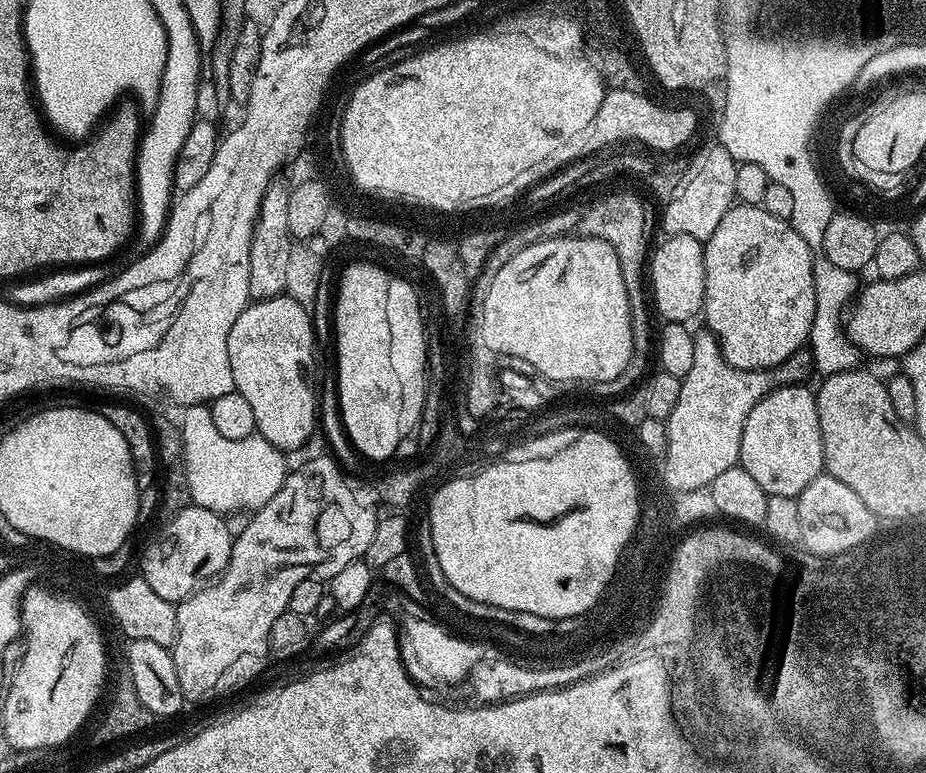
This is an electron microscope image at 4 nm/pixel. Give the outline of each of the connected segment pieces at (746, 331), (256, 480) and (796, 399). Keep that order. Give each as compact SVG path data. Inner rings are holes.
M733 203L726 218L718 222L714 234L710 234L708 240L703 241L704 245L704 306L702 309L702 320L705 320L707 331L716 336L716 341L720 343L720 349L724 352L724 357L728 359L738 370L743 372L768 372L777 368L786 358L790 358L795 352L801 351L808 344L808 335L814 322L816 313L816 299L814 298L814 250L806 242L802 242L798 230L794 230L791 223L782 218L774 218L763 208L755 204Z
M189 404L183 409L184 421L179 421L182 459L185 464L186 481L192 495L191 503L197 508L211 512L231 514L260 508L282 486L290 468L286 456L266 438L253 434L246 438L222 438L212 430L212 410L208 404Z
M803 383L799 384L782 384L773 387L761 398L754 406L754 410L750 410L750 418L746 418L746 427L742 430L742 446L740 447L740 463L739 467L746 470L746 474L750 474L750 478L754 478L754 482L758 482L758 486L762 486L762 490L769 496L800 496L802 490L806 490L806 486L810 486L810 482L814 482L814 478L818 478L824 472L824 455L822 454L822 430L818 426L818 406L816 405L816 393L810 387Z

